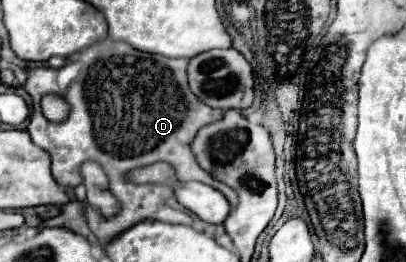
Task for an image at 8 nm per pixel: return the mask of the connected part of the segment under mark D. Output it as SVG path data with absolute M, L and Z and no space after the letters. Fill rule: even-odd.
M104 39L80 51L80 73L62 91L58 85L58 71L52 67L26 67L28 79L22 85L30 93L34 109L28 133L32 141L46 149L52 157L52 175L58 185L70 195L82 183L80 167L84 161L96 161L104 169L110 191L122 203L120 215L104 219L86 205L86 219L98 241L106 243L124 229L144 219L158 219L166 223L186 223L186 219L166 219L166 199L172 197L168 185L136 185L126 181L126 175L138 167L152 165L158 161L170 163L176 171L178 181L200 181L218 189L232 209L238 205L234 189L218 183L214 177L202 171L190 151L190 143L198 133L198 127L212 123L222 117L222 111L206 107L200 99L194 99L186 83L186 59L164 57L138 51L128 43L114 43ZM46 93L58 93L70 103L70 117L62 123L50 123L44 119L40 99Z

